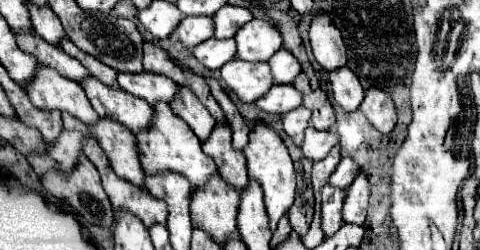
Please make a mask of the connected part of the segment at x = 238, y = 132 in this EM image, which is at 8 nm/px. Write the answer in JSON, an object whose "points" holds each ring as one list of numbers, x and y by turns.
{"points":[[208,79,208,83,210,83,210,89,212,89,212,97,214,97,214,99,218,101,218,105,222,107,222,111,224,111,224,115,226,115,226,121,228,121,228,125,230,125,230,129,232,129,232,147,234,147,236,151,244,151,244,147,248,145,248,135,250,135,248,123,242,119,242,115,238,113,236,105,234,105,234,103,226,97,226,93,220,89,218,81]]}

